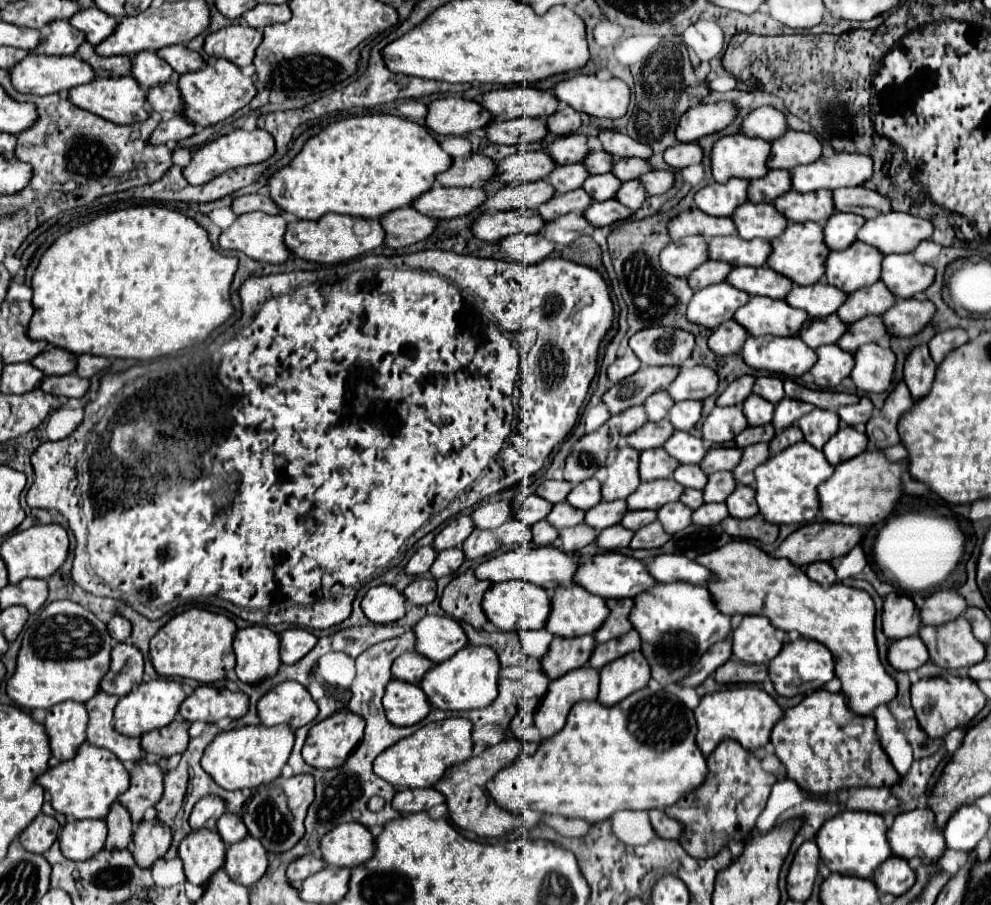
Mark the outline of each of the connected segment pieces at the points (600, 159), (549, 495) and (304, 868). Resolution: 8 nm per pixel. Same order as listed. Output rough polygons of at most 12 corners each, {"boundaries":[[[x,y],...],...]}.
{"boundaries":[[[605,150],[591,152],[583,164],[591,174],[613,168],[613,156]],[[545,480],[537,496],[559,504],[567,498],[573,484],[565,480]],[[305,854],[287,866],[287,880],[301,888],[323,860]]]}

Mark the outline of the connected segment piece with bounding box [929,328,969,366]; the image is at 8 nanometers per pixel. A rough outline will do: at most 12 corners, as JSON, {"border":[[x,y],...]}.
{"border":[[963,328],[943,330],[929,342],[929,352],[939,366],[947,352],[967,342]]}

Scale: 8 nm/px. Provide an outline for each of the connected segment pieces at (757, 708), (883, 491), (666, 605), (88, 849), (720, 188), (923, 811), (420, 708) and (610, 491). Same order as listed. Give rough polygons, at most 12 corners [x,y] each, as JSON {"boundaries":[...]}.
{"boundaries":[[[757,686],[701,698],[693,712],[705,756],[725,738],[763,748],[783,716]],[[881,450],[835,466],[819,486],[821,516],[883,522],[903,496],[909,460]],[[657,583],[629,614],[651,678],[679,684],[731,634],[707,586]],[[67,820],[59,846],[69,860],[103,850],[105,820]],[[747,180],[709,184],[695,194],[699,210],[733,216],[747,202]],[[929,808],[895,816],[891,852],[935,864],[945,852]],[[391,680],[383,708],[393,726],[413,726],[429,714],[419,686]],[[619,448],[607,466],[603,500],[627,498],[639,484],[639,450]]]}

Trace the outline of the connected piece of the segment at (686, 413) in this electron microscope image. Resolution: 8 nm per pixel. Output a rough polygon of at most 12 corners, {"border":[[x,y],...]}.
{"border":[[677,402],[669,412],[675,430],[691,430],[703,402]]}

